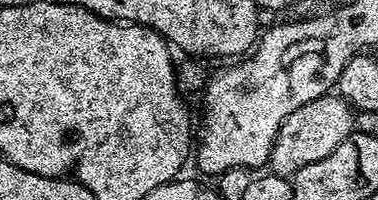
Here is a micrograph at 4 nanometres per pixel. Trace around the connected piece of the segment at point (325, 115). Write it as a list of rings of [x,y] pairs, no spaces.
[[[329,92],[318,100],[310,100],[310,104],[302,104],[298,112],[290,112],[274,140],[274,148],[268,157],[271,173],[291,179],[293,174],[306,168],[306,164],[314,164],[330,156],[330,152],[334,152],[334,148],[338,148],[338,144],[342,144],[342,140],[346,140],[350,133],[348,110],[350,111],[350,106],[345,99]]]

